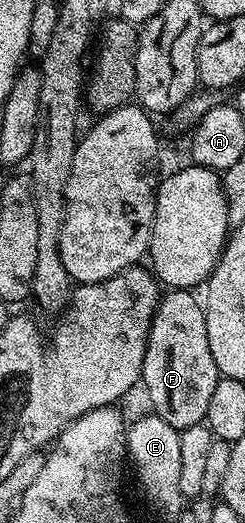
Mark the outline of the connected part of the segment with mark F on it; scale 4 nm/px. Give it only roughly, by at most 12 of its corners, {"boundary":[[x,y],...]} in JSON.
{"boundary":[[160,296],[141,383],[176,431],[205,423],[219,372],[202,300]]}

